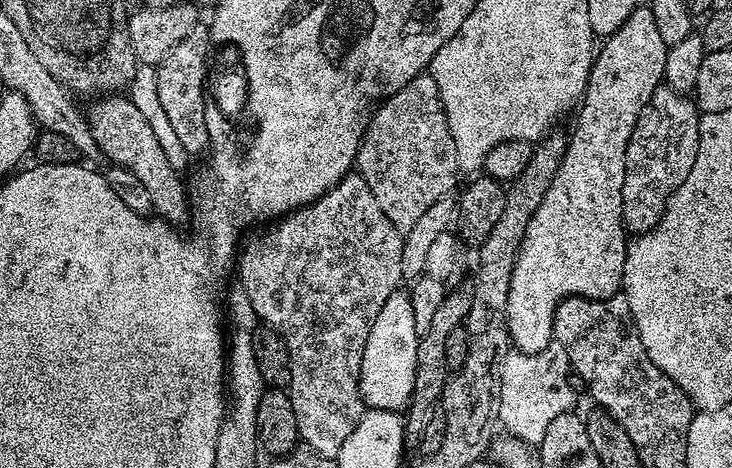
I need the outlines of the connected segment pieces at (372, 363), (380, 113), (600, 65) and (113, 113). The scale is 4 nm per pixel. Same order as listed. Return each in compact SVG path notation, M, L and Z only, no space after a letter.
M398 290L386 298L374 326L370 326L370 338L366 338L366 350L362 350L360 367L360 396L368 408L399 413L407 409L414 390L414 370L418 366L418 342L421 340L414 326L414 305L408 292Z
M430 74L415 76L402 90L389 96L372 113L372 121L364 131L360 149L356 155L355 171L366 178L366 186L370 186L370 194L374 194L374 202L382 210L386 218L400 233L406 233L434 201L447 197L448 191L456 184L458 169L456 167L456 151L454 138L450 138L450 126L446 122L444 107L438 94L438 84Z
M638 6L633 10L630 18L626 18L626 22L622 22L622 26L618 26L618 30L614 30L614 34L607 37L601 44L604 45L601 48L599 45L598 51L595 53L588 85L578 105L580 117L576 120L576 129L570 132L568 136L568 149L562 158L562 166L558 166L558 174L554 178L554 182L550 182L550 190L546 190L546 198L542 198L542 206L538 206L538 210L534 210L534 218L530 218L530 226L526 226L522 246L518 250L518 258L514 262L514 274L510 278L510 294L508 295L508 338L511 347L518 352L540 352L554 340L552 334L554 314L561 302L567 300L569 296L585 296L591 300L605 300L607 296L617 295L624 282L624 263L630 243L624 227L624 211L622 210L626 146L630 142L630 134L634 134L634 126L638 122L646 102L650 102L654 90L661 87L664 79L664 67L666 66L666 54L669 49L666 42L662 42L662 34L658 34L658 26L654 23L654 14L651 7L648 6Z
M124 94L101 96L91 101L92 109L87 109L88 125L100 148L100 156L125 168L148 191L148 200L156 211L153 213L159 219L169 222L187 221L190 216L190 198L186 188L184 192L184 184L180 181L155 126L148 121L147 114L126 97Z

